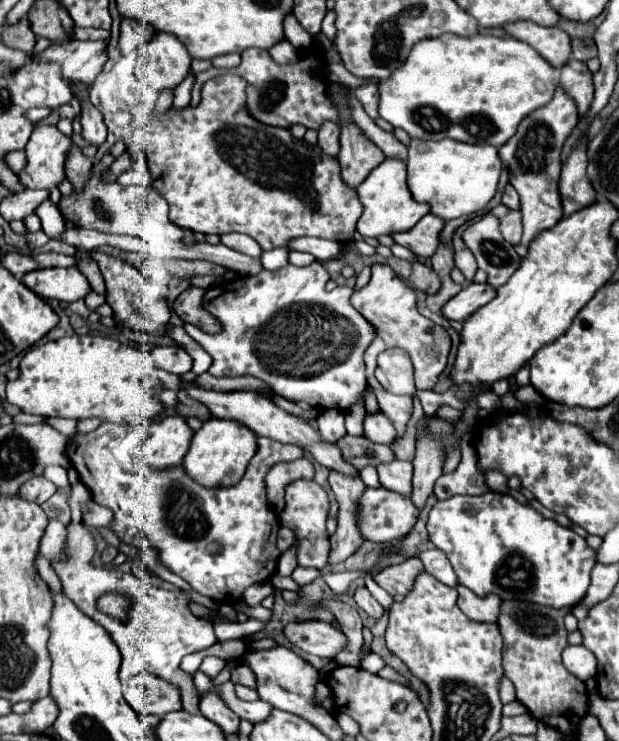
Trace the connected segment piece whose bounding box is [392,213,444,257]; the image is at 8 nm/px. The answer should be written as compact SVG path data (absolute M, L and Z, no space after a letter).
M432 213L424 215L414 229L406 233L392 235L396 243L408 247L414 255L420 257L432 257L440 245L440 233L444 229L444 221L440 217L434 217Z

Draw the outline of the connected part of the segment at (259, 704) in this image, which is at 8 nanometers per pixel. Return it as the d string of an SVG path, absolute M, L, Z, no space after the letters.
M226 683L224 687L224 693L222 693L222 699L226 701L226 705L230 705L230 709L240 717L240 719L246 719L250 721L252 725L256 723L262 723L266 721L270 715L272 715L272 705L266 705L266 701L242 701L236 697L234 693L234 685L232 683Z

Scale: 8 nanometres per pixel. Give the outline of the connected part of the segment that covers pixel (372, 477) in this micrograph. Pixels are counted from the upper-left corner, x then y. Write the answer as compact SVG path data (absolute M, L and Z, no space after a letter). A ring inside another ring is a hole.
M368 466L362 469L360 476L367 487L378 488L381 486L378 480L377 470L374 466Z

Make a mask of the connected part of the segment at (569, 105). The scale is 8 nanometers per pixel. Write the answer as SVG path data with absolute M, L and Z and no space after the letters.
M558 87L558 93L554 93L554 99L550 105L544 105L542 109L536 109L522 121L518 127L518 133L498 149L500 159L504 167L510 173L510 183L520 195L520 213L522 213L522 225L524 225L524 235L520 245L516 245L516 251L520 257L526 255L528 243L546 227L556 225L562 215L562 197L558 191L560 183L560 171L562 171L562 161L560 161L560 151L570 137L570 131L578 125L578 111L574 101L564 93L562 87Z

